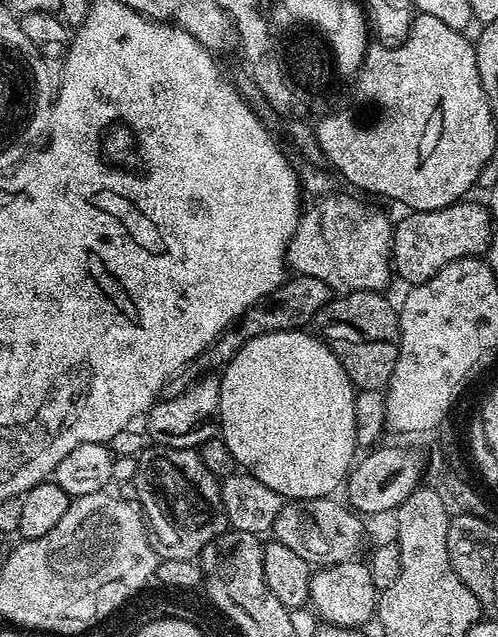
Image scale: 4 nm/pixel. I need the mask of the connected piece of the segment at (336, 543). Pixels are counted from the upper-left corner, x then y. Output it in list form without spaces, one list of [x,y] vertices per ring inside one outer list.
[[[330,496],[283,503],[280,514],[276,514],[273,539],[300,554],[300,558],[311,566],[329,566],[355,559],[366,540],[366,528],[362,525],[363,517],[345,503],[342,504],[337,504]]]

